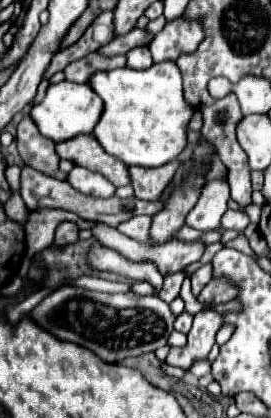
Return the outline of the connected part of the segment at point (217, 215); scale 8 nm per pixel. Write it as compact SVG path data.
M211 179L197 201L197 205L187 215L185 223L197 231L217 231L222 234L221 242L226 245L234 240L237 234L221 226L221 217L227 211L229 203L229 183L227 179Z

